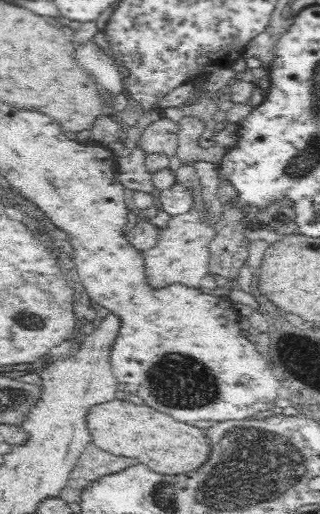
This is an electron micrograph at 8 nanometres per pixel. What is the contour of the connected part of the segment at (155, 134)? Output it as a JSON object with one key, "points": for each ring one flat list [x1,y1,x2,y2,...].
{"points":[[168,118,154,120,148,126,144,126,138,140,134,142,134,149,145,155,166,154,168,157,174,156,177,149,178,130,178,124]]}

